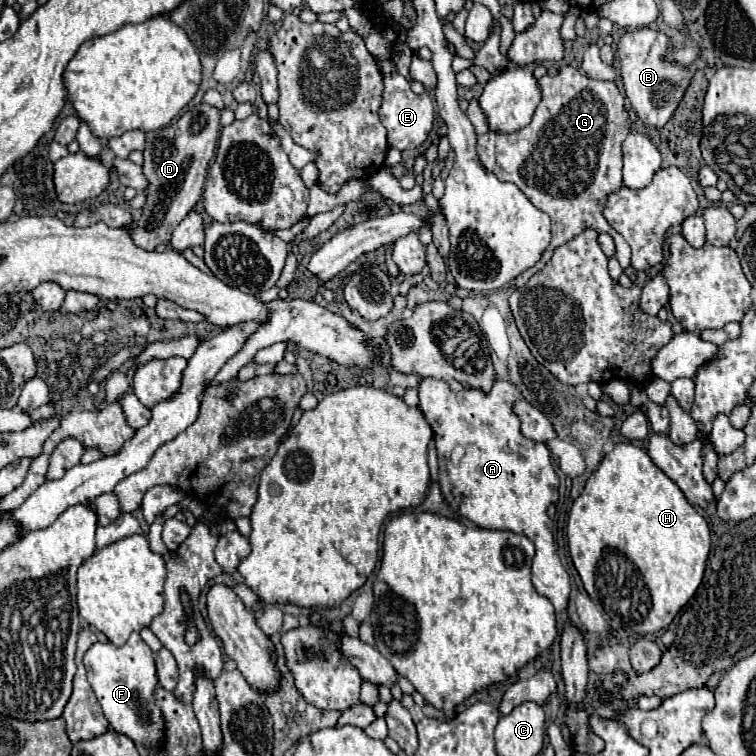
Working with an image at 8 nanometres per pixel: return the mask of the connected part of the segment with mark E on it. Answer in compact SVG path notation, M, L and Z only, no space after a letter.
M398 74L398 76L386 76L384 78L384 102L380 106L380 122L388 130L388 146L398 150L418 148L428 140L428 134L434 124L434 112L432 112L432 100L424 94L414 94L410 90L410 84Z

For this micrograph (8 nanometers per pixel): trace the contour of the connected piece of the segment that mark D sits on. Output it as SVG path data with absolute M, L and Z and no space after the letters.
M198 104L194 110L188 108L178 120L164 126L154 140L144 148L144 174L150 182L146 190L146 206L142 210L138 226L128 230L132 242L142 250L154 250L158 244L170 244L172 230L194 210L204 192L204 182L208 174L208 164L214 158L216 144L220 136L220 110Z

